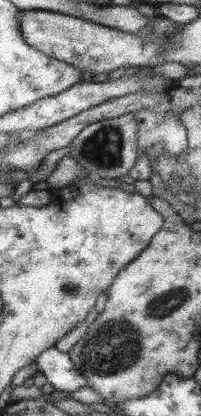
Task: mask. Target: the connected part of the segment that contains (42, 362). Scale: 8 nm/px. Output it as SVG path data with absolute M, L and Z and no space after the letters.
M49 347L49 349L41 351L35 357L34 362L39 371L46 377L46 382L51 383L54 390L66 391L73 395L79 391L79 387L85 387L85 378L73 366L67 352Z

